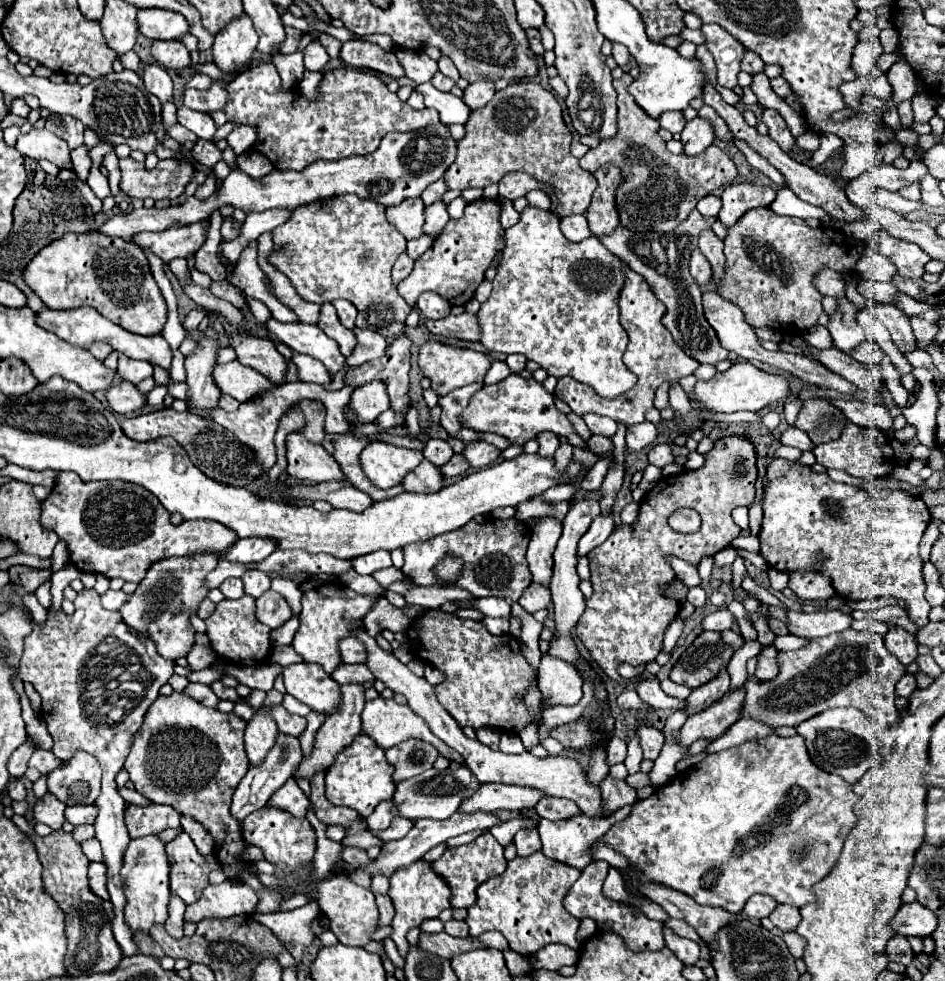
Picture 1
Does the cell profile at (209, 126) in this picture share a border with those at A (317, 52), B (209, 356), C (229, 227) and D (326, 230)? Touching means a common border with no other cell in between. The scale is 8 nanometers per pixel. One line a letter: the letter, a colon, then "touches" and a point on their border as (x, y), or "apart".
A: apart
B: apart
C: apart
D: apart

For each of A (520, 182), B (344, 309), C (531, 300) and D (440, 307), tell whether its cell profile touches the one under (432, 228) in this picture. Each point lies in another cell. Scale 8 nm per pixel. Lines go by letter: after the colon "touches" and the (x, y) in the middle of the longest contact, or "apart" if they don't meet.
A: apart
B: apart
C: apart
D: apart

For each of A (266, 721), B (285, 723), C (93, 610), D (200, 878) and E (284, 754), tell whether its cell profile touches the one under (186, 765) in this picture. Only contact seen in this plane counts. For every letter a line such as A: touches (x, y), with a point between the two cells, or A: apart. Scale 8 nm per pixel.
A: touches (245, 743)
B: apart
C: touches (138, 730)
D: touches (217, 860)
E: touches (232, 797)

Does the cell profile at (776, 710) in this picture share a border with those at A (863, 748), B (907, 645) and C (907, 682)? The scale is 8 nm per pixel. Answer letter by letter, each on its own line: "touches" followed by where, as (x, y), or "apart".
A: touches (842, 707)
B: touches (891, 653)
C: touches (896, 684)

